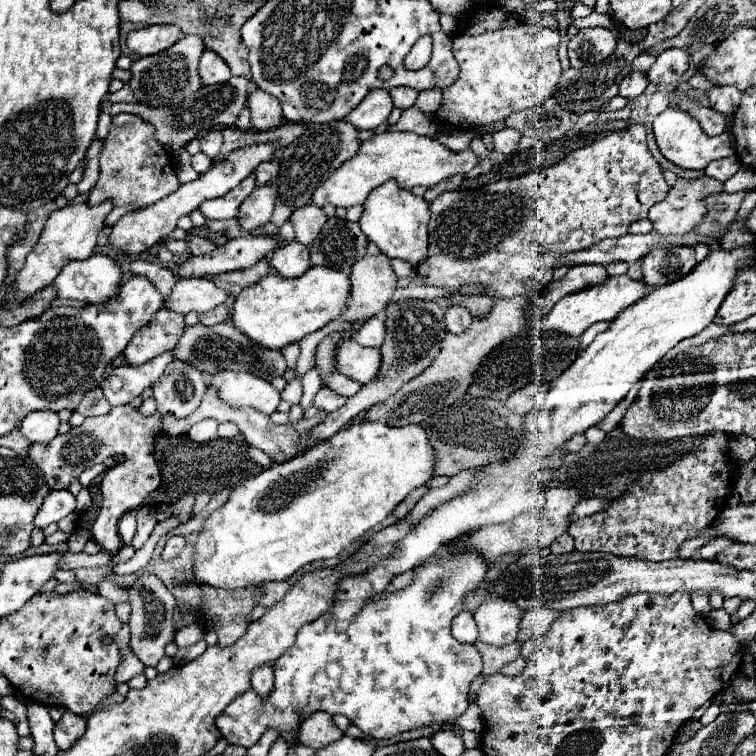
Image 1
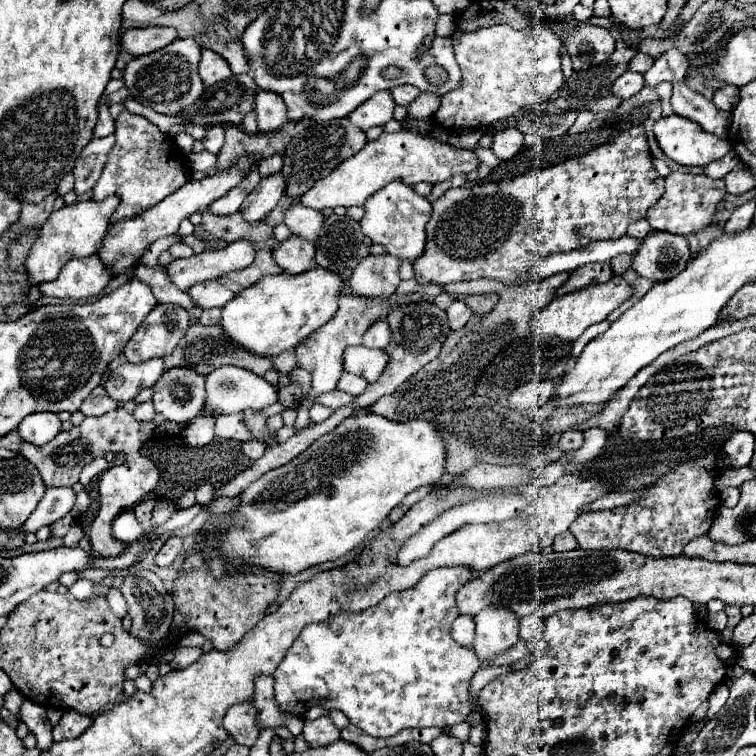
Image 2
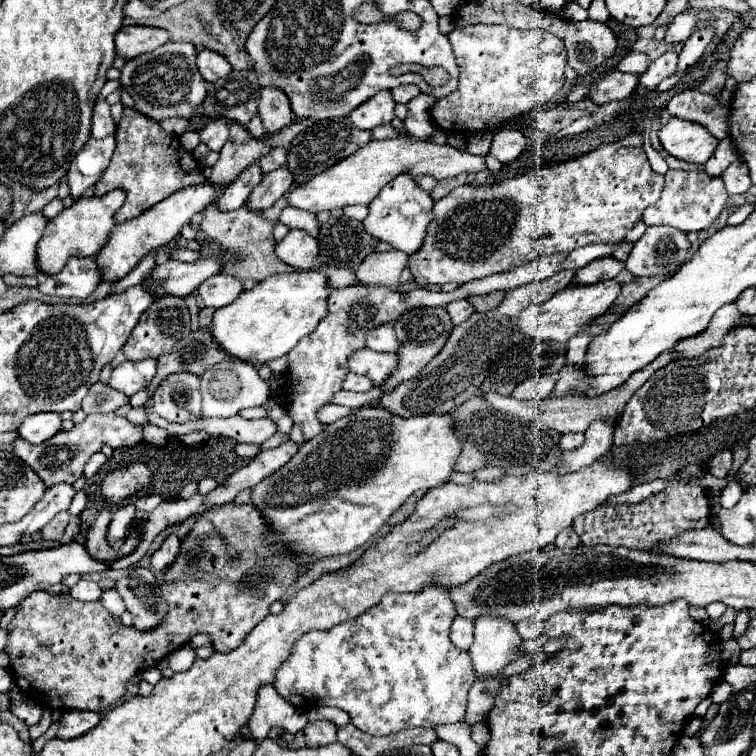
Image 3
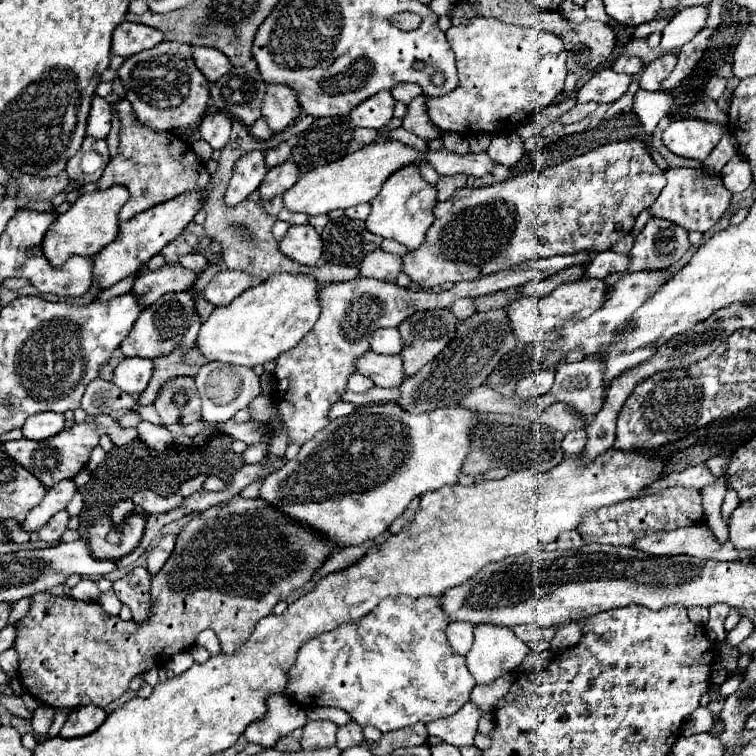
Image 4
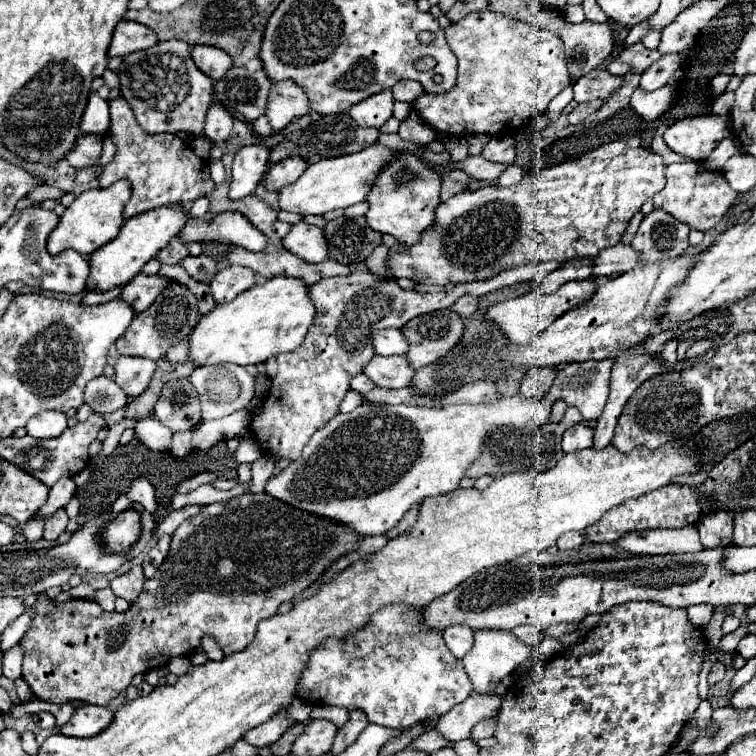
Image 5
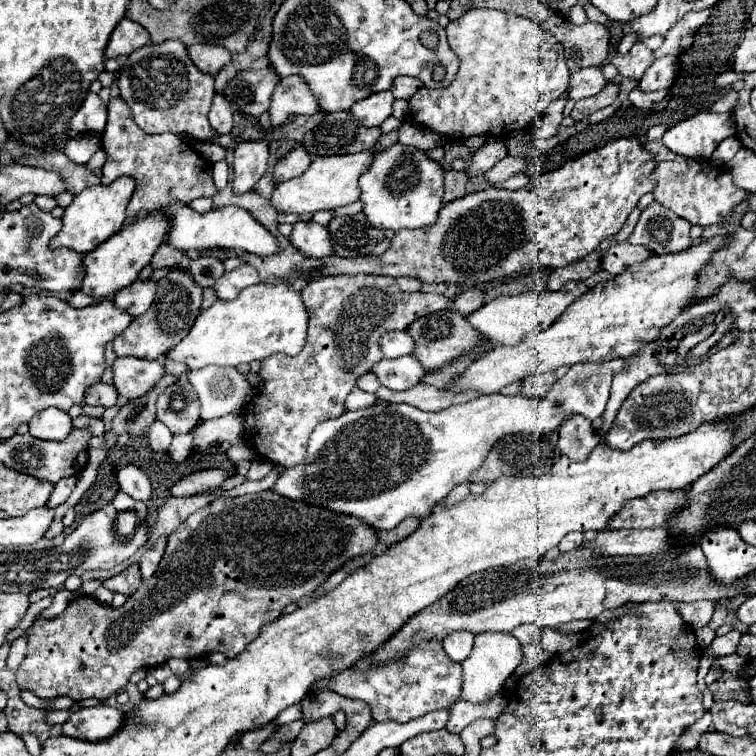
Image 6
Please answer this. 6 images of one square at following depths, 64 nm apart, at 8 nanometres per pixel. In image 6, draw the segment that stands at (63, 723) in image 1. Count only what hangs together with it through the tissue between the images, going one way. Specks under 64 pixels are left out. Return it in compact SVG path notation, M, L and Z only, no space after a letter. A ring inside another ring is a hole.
M100 704L94 708L80 708L72 712L70 720L62 725L63 734L78 738L78 740L106 740L114 732L118 732L120 724L124 722L122 710Z

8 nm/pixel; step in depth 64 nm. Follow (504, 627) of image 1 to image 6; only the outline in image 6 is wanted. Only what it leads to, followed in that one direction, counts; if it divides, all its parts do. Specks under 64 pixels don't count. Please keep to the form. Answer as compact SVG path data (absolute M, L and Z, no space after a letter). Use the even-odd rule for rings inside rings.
M502 632L476 634L474 648L472 648L470 656L462 662L462 668L464 668L462 698L470 700L474 704L490 700L492 696L496 696L502 690L506 678L516 670L516 666L522 662L522 658L524 658L522 646L512 634L508 634L508 632L504 632L504 634Z

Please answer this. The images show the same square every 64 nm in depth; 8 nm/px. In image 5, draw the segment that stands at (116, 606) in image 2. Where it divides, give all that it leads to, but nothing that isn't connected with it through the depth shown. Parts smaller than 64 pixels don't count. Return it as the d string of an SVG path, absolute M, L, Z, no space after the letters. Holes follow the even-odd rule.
M104 588L104 590L98 590L98 592L96 592L96 602L98 602L104 610L108 610L108 612L114 610L114 600L116 600L116 596L114 596L114 592L112 592L110 588Z

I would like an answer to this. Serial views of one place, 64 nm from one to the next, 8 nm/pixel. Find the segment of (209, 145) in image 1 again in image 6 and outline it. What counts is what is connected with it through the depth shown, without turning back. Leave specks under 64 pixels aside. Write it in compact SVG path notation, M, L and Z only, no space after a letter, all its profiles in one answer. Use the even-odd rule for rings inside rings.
M222 94L214 96L212 108L208 112L208 122L218 134L230 134L230 130L232 130L232 104Z

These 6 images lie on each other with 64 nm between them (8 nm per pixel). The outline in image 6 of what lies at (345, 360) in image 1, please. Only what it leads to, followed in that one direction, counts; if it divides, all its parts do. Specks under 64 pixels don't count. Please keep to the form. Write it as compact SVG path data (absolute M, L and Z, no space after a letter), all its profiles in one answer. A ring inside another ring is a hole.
M400 356L396 360L380 360L370 372L374 372L380 384L390 390L408 390L422 380L426 368L414 356Z

